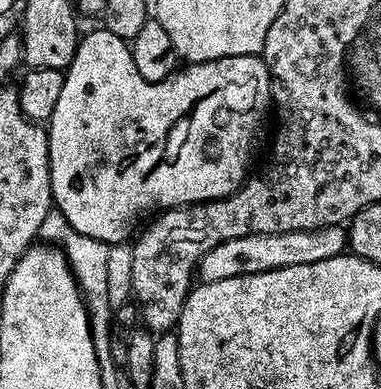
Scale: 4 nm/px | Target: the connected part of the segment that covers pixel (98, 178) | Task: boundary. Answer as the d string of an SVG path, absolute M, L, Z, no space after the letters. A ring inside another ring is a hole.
M98 27L92 33L81 37L71 64L65 70L61 96L57 98L57 107L46 126L49 143L49 167L51 168L51 200L54 208L64 213L70 228L80 237L92 237L108 246L118 245L128 240L131 232L136 232L135 224L146 213L174 209L177 205L195 205L198 201L216 201L234 193L249 176L247 164L251 161L251 152L255 149L255 140L263 129L263 120L269 117L272 108L271 76L262 56L241 55L240 57L222 57L216 61L200 61L176 68L164 81L146 81L137 75L133 63L130 44L124 38L113 35L105 27Z

